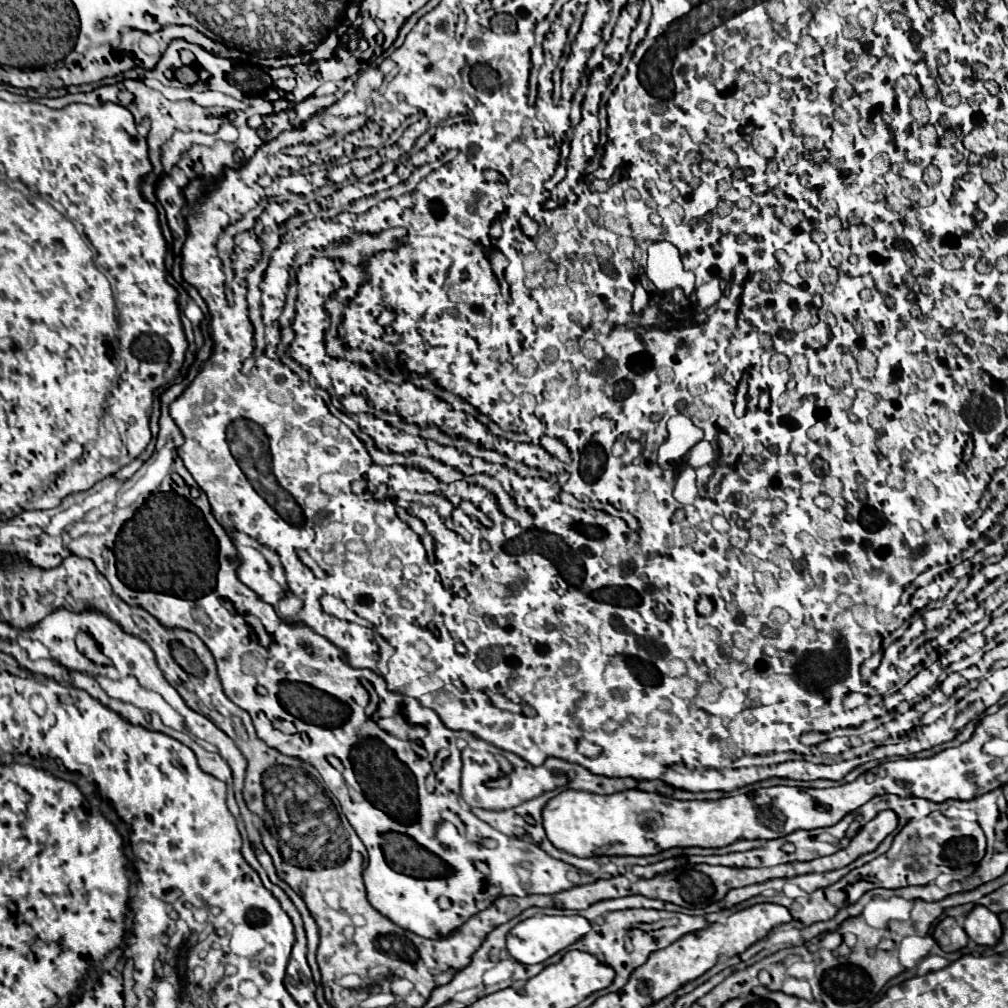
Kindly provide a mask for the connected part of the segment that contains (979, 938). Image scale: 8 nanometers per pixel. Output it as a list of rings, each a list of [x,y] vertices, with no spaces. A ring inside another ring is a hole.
[[[976,904],[968,912],[964,930],[970,940],[974,940],[976,944],[984,944],[984,946],[994,946],[1002,936],[1002,924],[998,916],[980,904]]]

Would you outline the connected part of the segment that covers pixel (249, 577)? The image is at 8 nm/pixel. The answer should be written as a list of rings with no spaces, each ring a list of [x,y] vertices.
[[[238,546],[236,550],[240,558],[240,566],[236,568],[238,580],[254,590],[262,602],[278,608],[278,602],[284,598],[284,590],[270,578],[268,562],[262,558],[262,554],[254,552],[254,548]]]

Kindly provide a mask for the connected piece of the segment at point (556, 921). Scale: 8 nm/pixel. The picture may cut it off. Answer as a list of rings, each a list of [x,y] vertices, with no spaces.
[[[578,914],[572,916],[532,916],[520,924],[516,924],[506,936],[506,948],[510,956],[522,964],[538,964],[554,956],[556,952],[568,948],[578,938],[590,932],[590,922]]]

